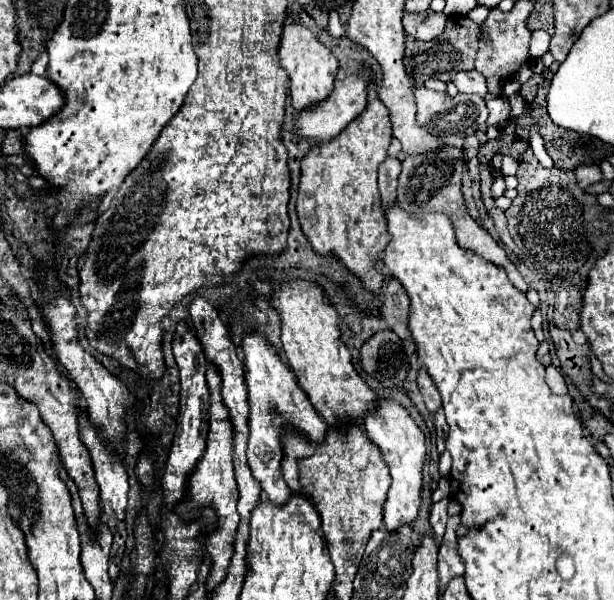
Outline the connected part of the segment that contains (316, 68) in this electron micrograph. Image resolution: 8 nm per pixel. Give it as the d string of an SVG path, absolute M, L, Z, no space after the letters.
M284 22L278 56L280 56L280 64L290 74L290 98L296 112L328 98L328 94L332 92L334 76L338 72L338 60L306 26L298 22Z

